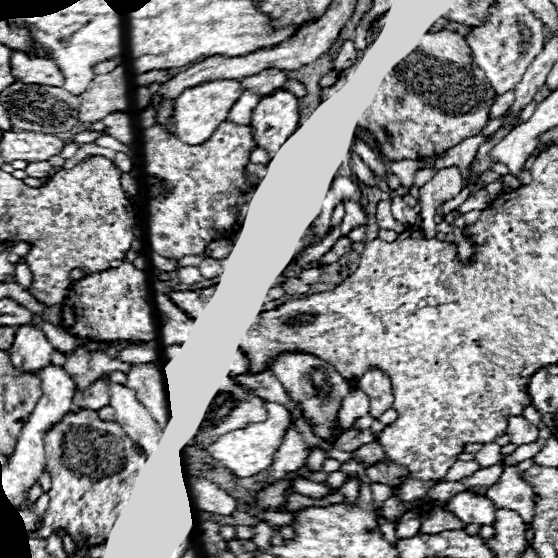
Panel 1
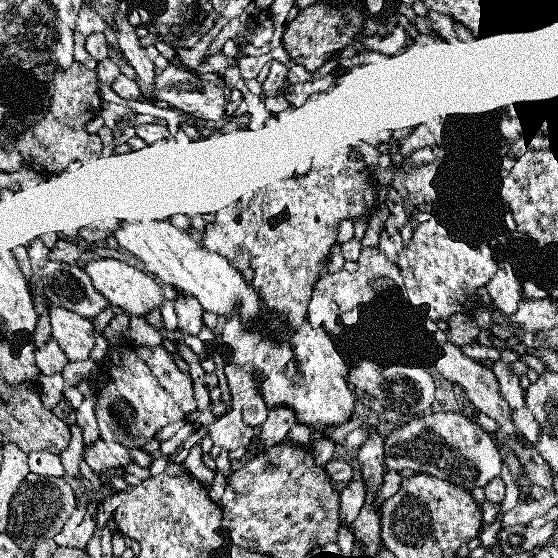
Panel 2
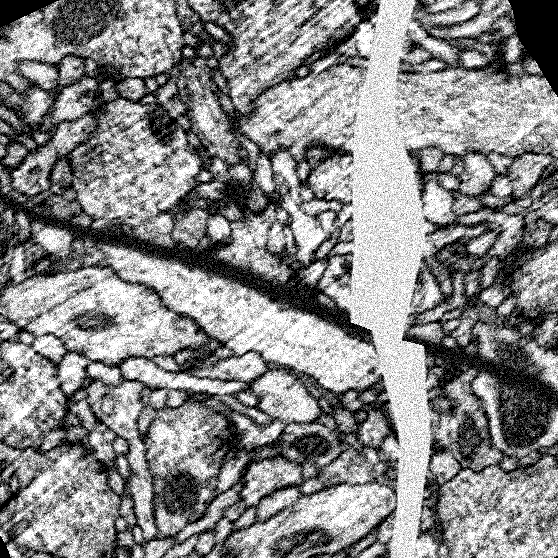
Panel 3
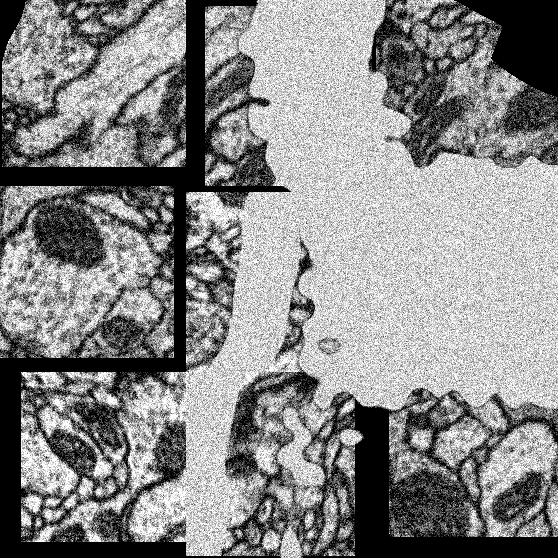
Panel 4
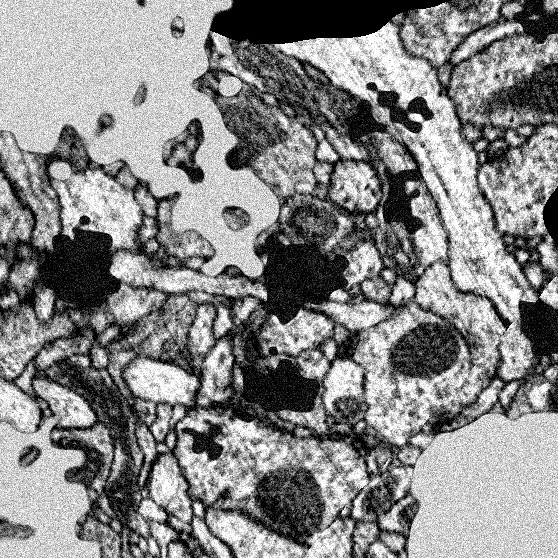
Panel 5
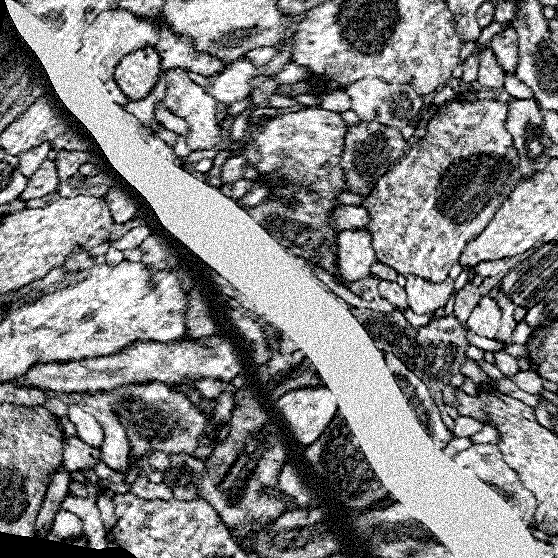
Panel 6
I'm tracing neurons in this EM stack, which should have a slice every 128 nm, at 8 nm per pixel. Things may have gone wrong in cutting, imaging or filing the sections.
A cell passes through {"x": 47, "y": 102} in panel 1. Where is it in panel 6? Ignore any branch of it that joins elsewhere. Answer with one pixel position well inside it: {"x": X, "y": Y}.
{"x": 300, "y": 537}

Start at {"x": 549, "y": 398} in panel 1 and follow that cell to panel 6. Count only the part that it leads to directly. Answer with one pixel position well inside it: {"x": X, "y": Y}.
{"x": 136, "y": 74}

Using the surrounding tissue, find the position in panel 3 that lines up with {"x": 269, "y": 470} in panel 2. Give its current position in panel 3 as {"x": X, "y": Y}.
{"x": 41, "y": 377}

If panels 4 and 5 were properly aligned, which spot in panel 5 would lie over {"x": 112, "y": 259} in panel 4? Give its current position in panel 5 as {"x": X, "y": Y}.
{"x": 385, "y": 353}

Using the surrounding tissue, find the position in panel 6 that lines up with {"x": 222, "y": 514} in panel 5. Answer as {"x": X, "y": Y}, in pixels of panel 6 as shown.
{"x": 457, "y": 247}

